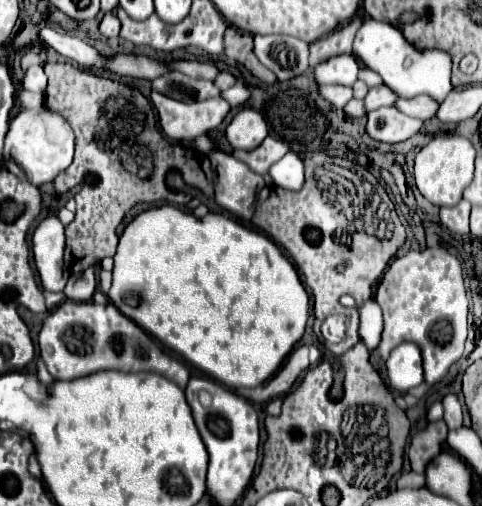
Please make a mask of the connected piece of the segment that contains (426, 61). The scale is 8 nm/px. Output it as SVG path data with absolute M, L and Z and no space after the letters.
M370 17L364 19L364 23L358 29L356 39L354 39L354 55L364 65L378 71L382 75L384 83L388 87L392 87L392 91L396 91L400 97L432 95L432 99L442 103L444 97L452 89L452 85L450 85L450 67L452 67L450 55L446 51L438 51L438 49L426 49L426 51L414 49L402 37L402 33L390 23L376 21Z

